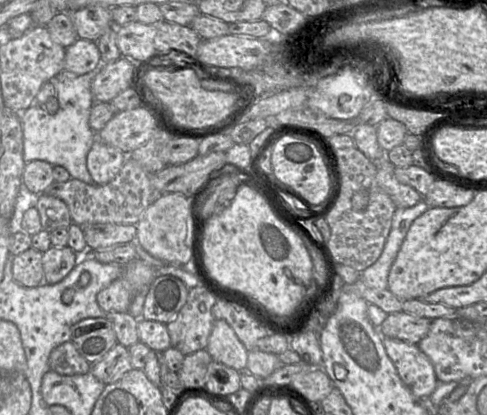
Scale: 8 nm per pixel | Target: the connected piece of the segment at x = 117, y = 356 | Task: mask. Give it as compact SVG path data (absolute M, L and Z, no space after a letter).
M116 343L100 361L92 365L91 374L107 385L118 381L132 368L128 348Z

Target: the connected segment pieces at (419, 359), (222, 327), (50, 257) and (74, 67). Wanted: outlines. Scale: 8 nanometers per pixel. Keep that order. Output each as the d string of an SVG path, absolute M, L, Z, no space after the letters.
M387 337L382 343L405 386L415 397L429 398L438 383L430 359L417 345Z
M214 321L206 350L213 361L220 362L240 372L246 371L248 350L226 321Z
M51 246L43 253L44 282L56 284L63 280L79 262L81 256L69 246Z
M78 37L73 44L66 47L64 69L67 71L77 75L95 73L101 64L97 41Z

